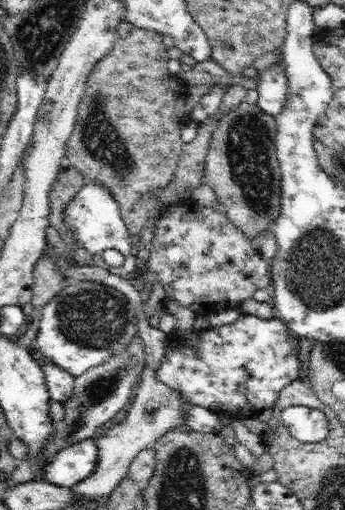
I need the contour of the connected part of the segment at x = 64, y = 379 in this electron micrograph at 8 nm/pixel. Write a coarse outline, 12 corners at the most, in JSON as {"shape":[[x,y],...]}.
{"shape":[[31,356],[45,374],[49,395],[62,404],[73,395],[74,375]]}

